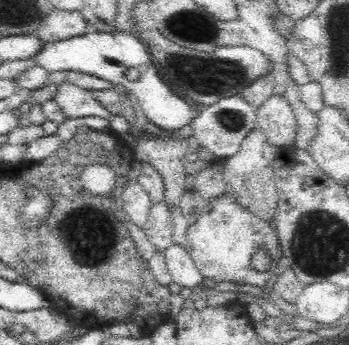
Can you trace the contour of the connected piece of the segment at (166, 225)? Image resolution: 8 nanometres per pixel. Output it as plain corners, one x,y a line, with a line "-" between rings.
164,199
151,206
151,213
143,230
155,251
164,255
164,251
173,245
171,212
169,212

